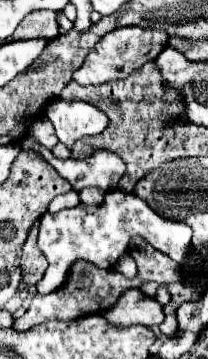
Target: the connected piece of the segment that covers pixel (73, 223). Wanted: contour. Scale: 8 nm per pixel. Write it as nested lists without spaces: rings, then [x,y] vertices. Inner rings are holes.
[[[122,190],[106,192],[104,204],[100,206],[81,203],[76,208],[60,210],[56,214],[46,212],[40,218],[38,248],[46,254],[48,268],[36,286],[38,292],[48,294],[58,290],[66,282],[70,264],[76,262],[78,258],[84,258],[98,268],[112,268],[118,262],[118,258],[128,252],[128,244],[132,236],[142,236],[154,248],[166,252],[176,264],[182,264],[182,260],[186,258],[186,250],[190,246],[192,230],[182,222],[174,222],[158,216],[150,206],[146,206],[144,200],[140,200],[134,194],[126,194]]]

